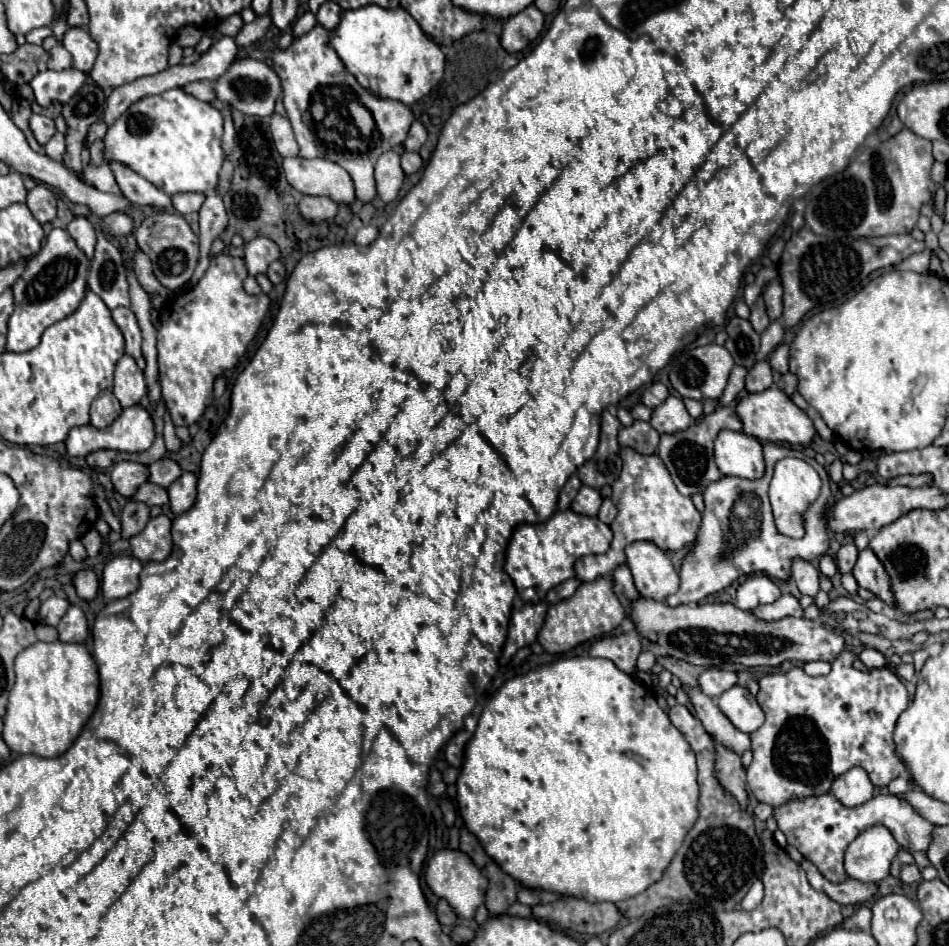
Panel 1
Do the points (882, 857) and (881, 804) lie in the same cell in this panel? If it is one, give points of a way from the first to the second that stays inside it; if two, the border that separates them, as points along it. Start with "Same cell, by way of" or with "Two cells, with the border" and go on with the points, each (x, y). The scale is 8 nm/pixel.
Two cells, with the border (847, 878), (843, 864), (844, 853), (848, 845), (862, 831), (866, 831), (870, 827), (884, 826), (894, 836), (894, 839), (901, 848)

